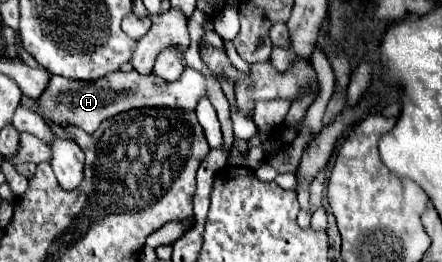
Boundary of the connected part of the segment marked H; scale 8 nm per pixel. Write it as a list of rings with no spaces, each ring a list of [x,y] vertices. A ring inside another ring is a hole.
[[[186,68],[184,74],[176,82],[166,82],[156,74],[138,74],[132,72],[114,72],[106,74],[94,82],[74,82],[62,76],[52,76],[50,86],[38,98],[42,112],[52,118],[54,124],[74,124],[88,134],[92,134],[106,118],[112,118],[130,108],[180,108],[194,112],[198,100],[208,96],[208,80],[202,72],[194,68]]]

